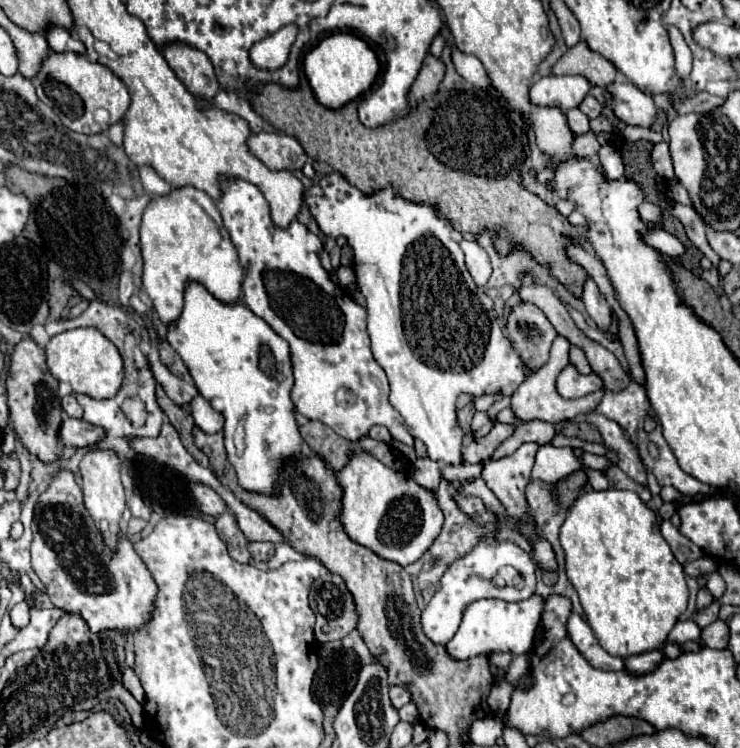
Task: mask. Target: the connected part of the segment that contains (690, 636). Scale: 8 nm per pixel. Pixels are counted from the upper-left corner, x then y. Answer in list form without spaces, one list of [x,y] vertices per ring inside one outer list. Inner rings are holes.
[[[678,621],[674,629],[668,633],[668,643],[686,643],[686,641],[696,641],[700,643],[700,627],[694,621]]]

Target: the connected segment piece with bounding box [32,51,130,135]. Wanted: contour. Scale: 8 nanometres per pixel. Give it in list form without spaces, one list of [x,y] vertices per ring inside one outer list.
[[[52,51],[50,57],[48,57],[48,61],[44,63],[42,71],[38,73],[38,77],[36,77],[32,83],[34,83],[34,87],[36,87],[38,97],[40,97],[44,103],[48,103],[48,101],[46,101],[46,83],[58,83],[58,85],[64,85],[64,87],[68,87],[70,91],[74,91],[74,93],[82,99],[84,111],[82,111],[82,115],[78,115],[78,117],[64,117],[64,115],[62,115],[62,121],[64,121],[64,125],[70,127],[72,131],[84,133],[84,135],[102,133],[102,129],[104,129],[102,125],[98,125],[98,123],[94,121],[94,111],[96,111],[96,109],[100,109],[100,107],[106,109],[106,111],[110,113],[108,125],[112,125],[112,123],[118,123],[118,121],[124,117],[124,113],[126,113],[128,105],[130,105],[130,95],[128,95],[126,85],[124,85],[108,67],[104,67],[104,65],[100,65],[100,63],[92,63],[92,61],[88,61],[86,57],[76,55],[76,53],[54,53],[54,51]]]

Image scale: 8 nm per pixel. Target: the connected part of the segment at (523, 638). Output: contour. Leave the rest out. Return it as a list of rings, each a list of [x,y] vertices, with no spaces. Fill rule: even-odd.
[[[532,595],[526,601],[518,603],[506,603],[500,599],[480,599],[466,605],[462,613],[462,623],[456,635],[446,643],[446,651],[452,659],[464,661],[472,659],[476,655],[492,655],[492,653],[512,653],[522,655],[528,653],[532,647],[534,631],[540,621],[544,609],[544,599],[538,595]]]

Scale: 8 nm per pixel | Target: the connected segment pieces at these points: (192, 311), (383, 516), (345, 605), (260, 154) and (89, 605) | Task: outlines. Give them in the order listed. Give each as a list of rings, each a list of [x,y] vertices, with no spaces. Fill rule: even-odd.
[[[200,283],[188,285],[184,311],[176,325],[168,327],[168,343],[182,357],[198,393],[224,415],[224,445],[228,459],[236,469],[240,487],[250,493],[278,495],[278,469],[272,461],[278,463],[278,457],[298,457],[304,445],[294,417],[294,403],[290,399],[294,375],[288,343],[274,335],[270,325],[264,319],[258,319],[248,307],[242,303],[226,307]],[[242,415],[246,415],[246,429],[258,429],[258,437],[248,443],[248,449],[260,449],[264,441],[270,441],[268,451],[264,447],[260,455],[236,455],[234,434]]]
[[[352,451],[348,463],[336,471],[342,487],[340,521],[348,537],[376,555],[402,567],[418,561],[438,537],[444,515],[432,491],[418,485],[408,471],[394,471],[366,451]]]
[[[324,573],[312,583],[310,609],[316,615],[314,637],[318,643],[344,639],[356,629],[358,613],[354,599],[350,599],[350,591],[346,591],[342,577],[334,573]]]
[[[252,133],[246,141],[250,153],[260,159],[268,169],[302,169],[306,163],[306,153],[302,145],[284,133]]]
[[[60,471],[42,493],[32,531],[32,567],[58,609],[78,613],[92,633],[106,629],[136,633],[150,621],[158,593],[150,571],[128,539],[118,543],[116,553],[102,543],[102,535],[90,519],[82,503],[82,491],[70,471]]]

